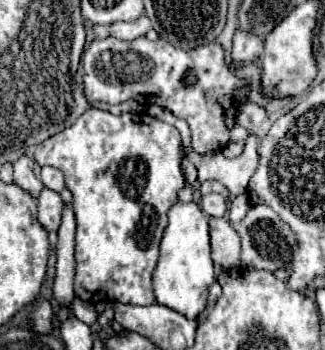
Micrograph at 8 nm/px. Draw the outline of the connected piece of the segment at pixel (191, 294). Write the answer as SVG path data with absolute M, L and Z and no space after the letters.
M178 202L168 212L168 226L160 242L160 258L152 274L152 288L156 302L186 314L186 318L198 318L208 304L208 286L214 282L214 266L210 258L208 218L198 204Z

